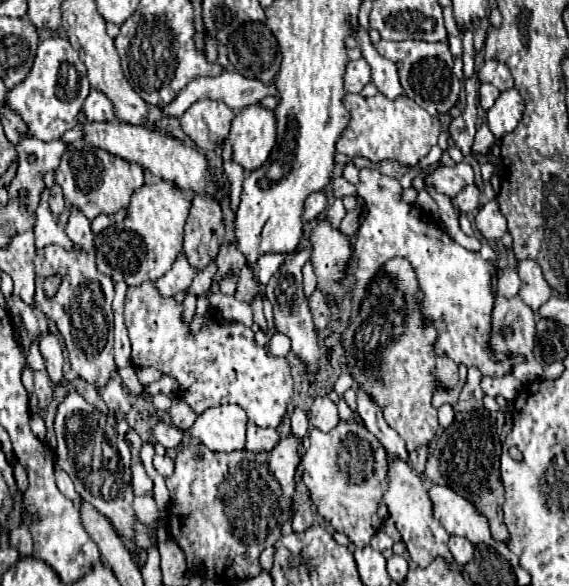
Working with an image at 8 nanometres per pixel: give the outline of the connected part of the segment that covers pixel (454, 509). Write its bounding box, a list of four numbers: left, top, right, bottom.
[429,485,519,567]

